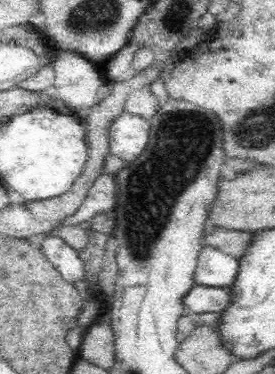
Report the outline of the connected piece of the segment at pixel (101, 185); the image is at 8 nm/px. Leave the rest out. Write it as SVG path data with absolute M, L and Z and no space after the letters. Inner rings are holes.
M103 173L89 189L83 203L64 219L65 223L78 225L82 221L90 221L97 213L113 213L117 203L116 192L116 180L113 174Z

